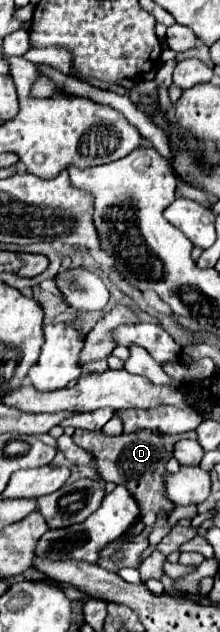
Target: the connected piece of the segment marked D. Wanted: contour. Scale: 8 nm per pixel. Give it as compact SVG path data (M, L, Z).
M76 431L72 435L74 443L86 451L90 451L96 457L96 469L98 475L104 481L114 481L118 485L126 485L132 495L138 499L142 507L142 523L146 527L154 527L158 515L172 513L174 503L166 499L166 487L162 487L162 477L164 477L164 465L166 459L172 457L174 443L180 439L196 439L196 433L184 433L184 435L162 435L158 431L136 431L130 435L118 435L118 437L108 437L102 431Z

